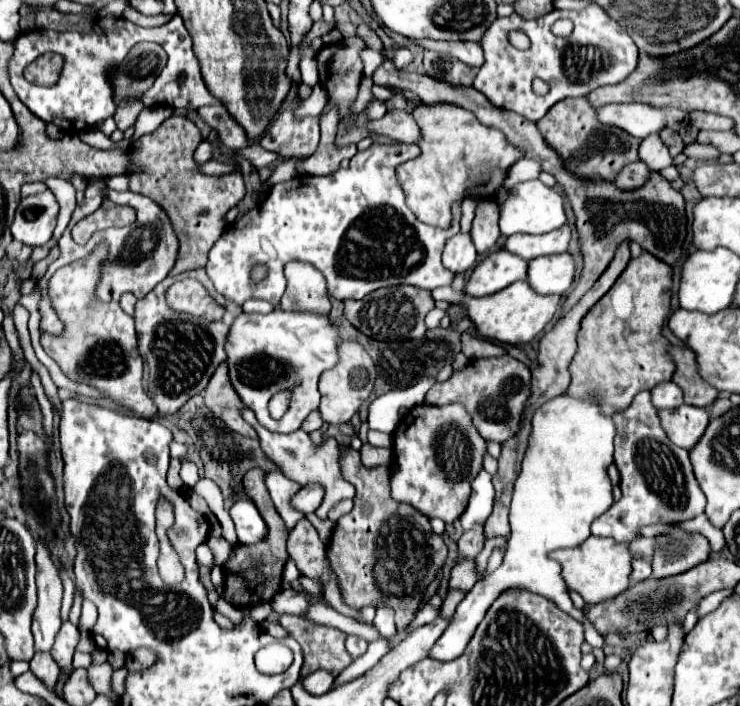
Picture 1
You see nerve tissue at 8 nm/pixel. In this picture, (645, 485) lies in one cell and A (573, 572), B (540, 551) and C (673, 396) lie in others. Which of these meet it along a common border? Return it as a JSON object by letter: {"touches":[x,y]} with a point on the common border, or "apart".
{"A":{"touches":[608,537]},"B":{"touches":[613,438]},"C":{"touches":[651,400]}}

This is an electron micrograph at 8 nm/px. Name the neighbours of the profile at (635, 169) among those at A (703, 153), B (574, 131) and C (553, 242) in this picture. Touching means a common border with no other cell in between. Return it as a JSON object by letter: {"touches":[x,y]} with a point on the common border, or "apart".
{"A":"apart","B":{"touches":[624,166]},"C":"apart"}

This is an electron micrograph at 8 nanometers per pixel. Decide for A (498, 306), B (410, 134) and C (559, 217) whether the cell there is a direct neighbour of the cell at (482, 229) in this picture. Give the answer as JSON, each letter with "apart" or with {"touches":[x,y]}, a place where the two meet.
{"A":"apart","B":"apart","C":{"touches":[498,216]}}

